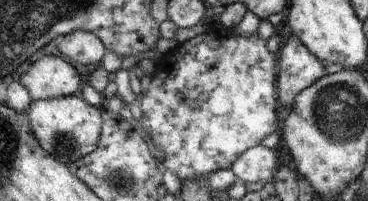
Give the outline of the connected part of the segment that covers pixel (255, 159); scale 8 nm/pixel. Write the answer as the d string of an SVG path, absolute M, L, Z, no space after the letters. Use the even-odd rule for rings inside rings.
M255 145L237 156L229 170L244 183L270 184L281 162L280 153L262 145Z

